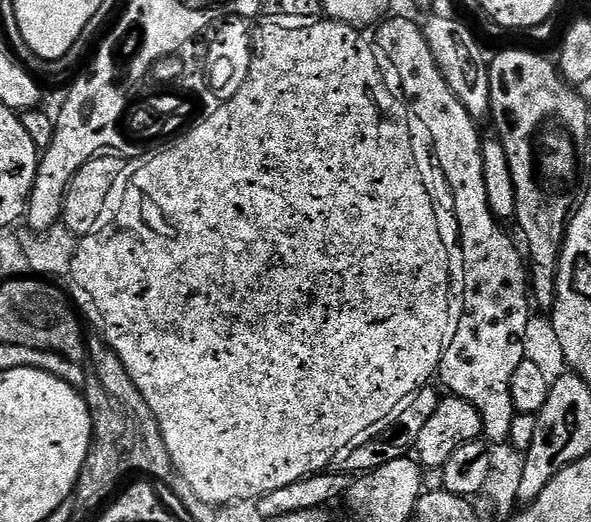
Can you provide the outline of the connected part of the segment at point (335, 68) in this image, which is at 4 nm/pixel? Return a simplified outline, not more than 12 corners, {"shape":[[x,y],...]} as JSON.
{"shape":[[255,29],[70,280],[202,502],[440,370],[365,33]]}

